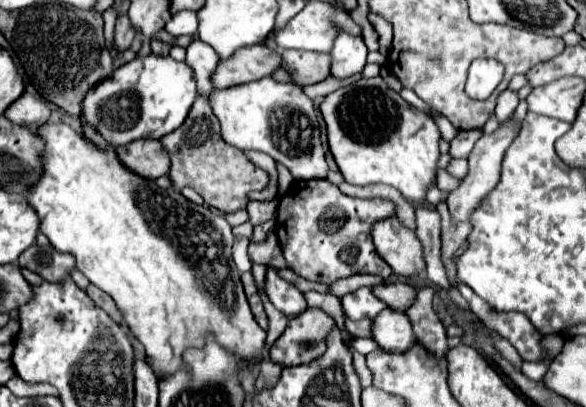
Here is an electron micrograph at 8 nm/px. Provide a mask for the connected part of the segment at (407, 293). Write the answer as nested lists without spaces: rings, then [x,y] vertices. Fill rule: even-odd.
[[[381,284],[373,288],[375,296],[381,298],[383,302],[389,304],[389,308],[393,310],[407,310],[413,302],[415,302],[415,290],[409,284]]]

